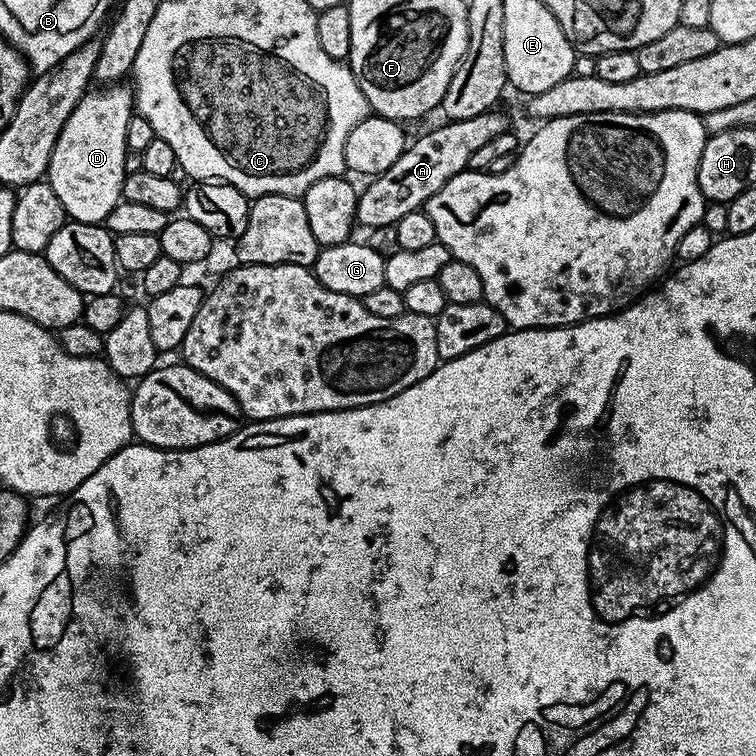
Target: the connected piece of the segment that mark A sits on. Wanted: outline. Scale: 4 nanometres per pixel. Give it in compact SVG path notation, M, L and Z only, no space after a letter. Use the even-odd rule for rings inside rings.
M500 110L483 112L478 118L462 118L461 120L448 120L437 128L429 130L425 136L420 136L416 141L409 143L404 153L380 176L373 176L367 181L368 184L356 198L356 224L371 228L392 226L406 214L419 212L427 205L428 199L450 178L468 168L470 158L481 146L486 146L490 138L498 138L498 134L509 131L510 124Z

